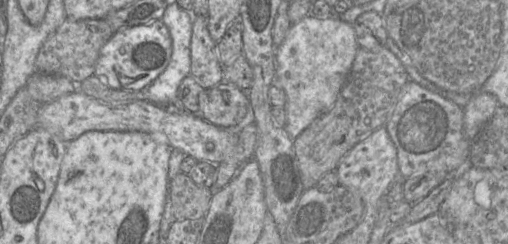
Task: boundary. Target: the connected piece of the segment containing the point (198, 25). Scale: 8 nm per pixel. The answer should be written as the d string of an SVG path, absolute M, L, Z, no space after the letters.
M194 16L190 44L190 75L204 88L223 81L223 65L219 62L216 44L208 31L207 16Z

